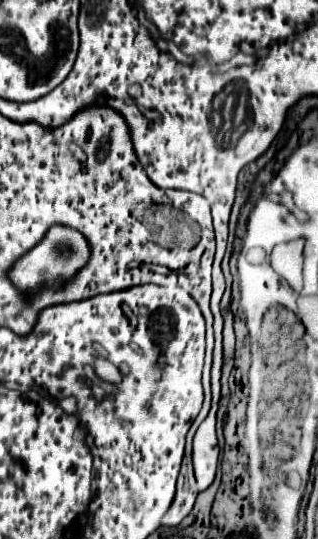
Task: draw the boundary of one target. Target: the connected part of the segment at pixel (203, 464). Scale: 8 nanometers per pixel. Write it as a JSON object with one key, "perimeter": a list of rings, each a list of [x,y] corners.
{"perimeter":[[[216,402],[206,416],[206,420],[200,424],[194,436],[194,452],[192,452],[192,464],[194,464],[194,476],[200,490],[206,490],[216,476],[218,466],[218,442],[216,442]]]}

